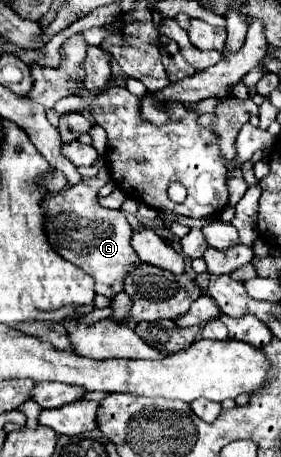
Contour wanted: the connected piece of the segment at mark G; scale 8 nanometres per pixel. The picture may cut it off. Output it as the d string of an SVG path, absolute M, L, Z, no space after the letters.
M99 171L95 177L83 177L81 183L63 189L45 199L43 209L47 211L47 237L53 249L67 261L81 267L95 279L95 291L113 299L123 291L125 277L135 271L143 261L131 247L131 225L121 211L103 209L97 203L97 191L109 181L107 171Z

